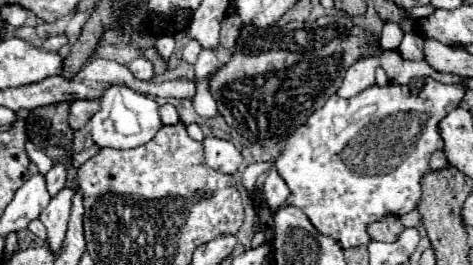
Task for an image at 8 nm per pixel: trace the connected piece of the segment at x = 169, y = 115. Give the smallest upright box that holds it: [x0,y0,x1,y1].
[160,104,180,124]

